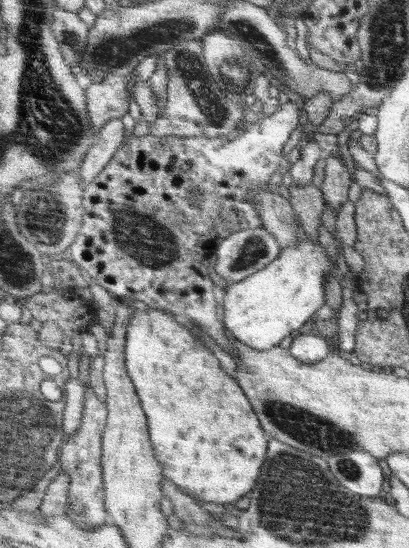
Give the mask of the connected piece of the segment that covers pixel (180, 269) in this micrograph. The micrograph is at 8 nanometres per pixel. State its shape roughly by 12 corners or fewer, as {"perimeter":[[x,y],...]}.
{"perimeter":[[299,125],[132,135],[85,187],[67,257],[116,300],[236,357],[205,261]]}

